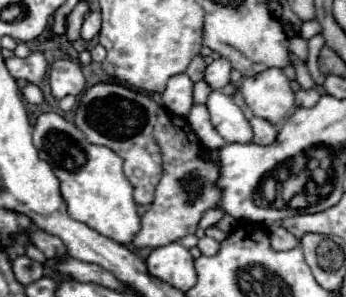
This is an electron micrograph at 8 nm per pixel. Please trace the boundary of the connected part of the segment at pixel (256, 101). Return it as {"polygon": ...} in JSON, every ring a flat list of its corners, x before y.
{"polygon":[[266,69,258,75,244,77,240,93,256,117,274,125,286,119,294,109,294,91,282,69]]}

